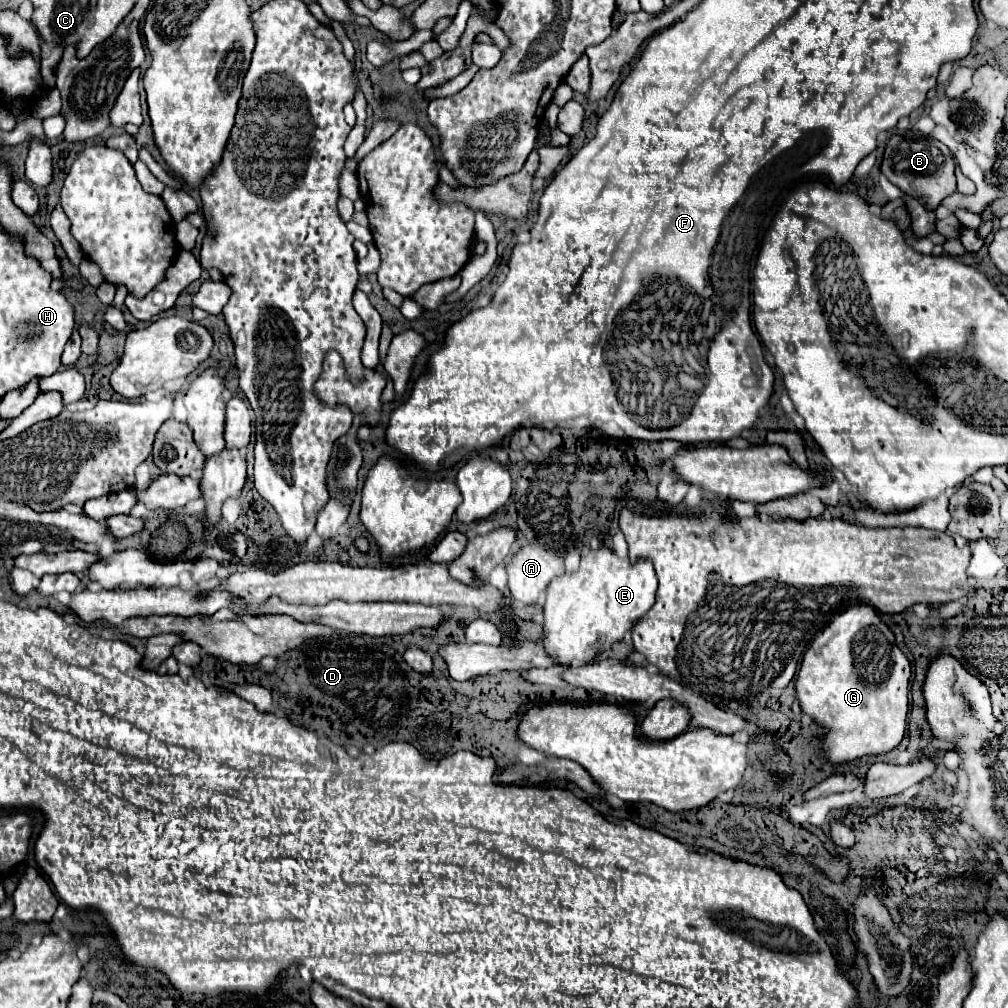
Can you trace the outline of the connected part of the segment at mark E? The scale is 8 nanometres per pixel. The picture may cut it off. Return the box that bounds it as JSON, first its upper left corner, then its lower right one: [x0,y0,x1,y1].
[543,545,657,667]

